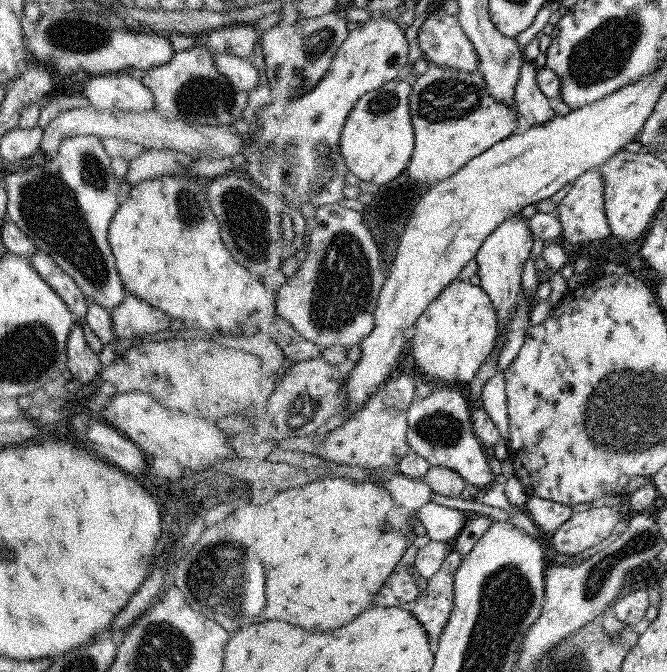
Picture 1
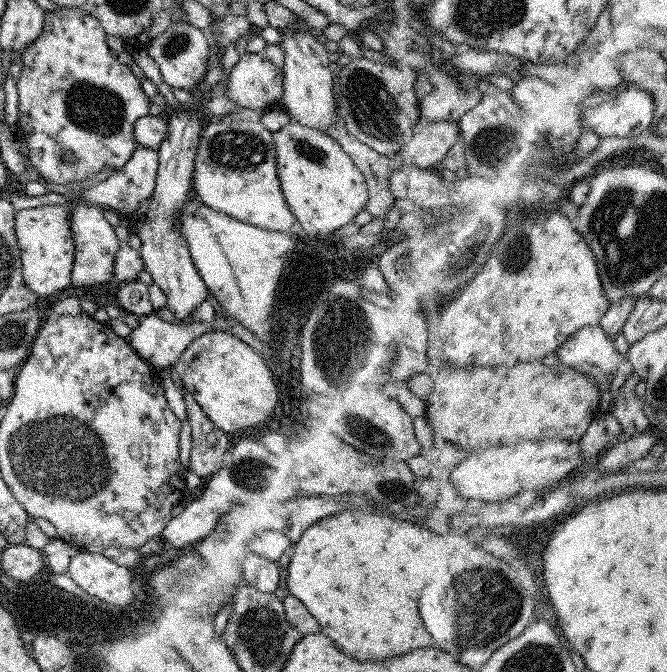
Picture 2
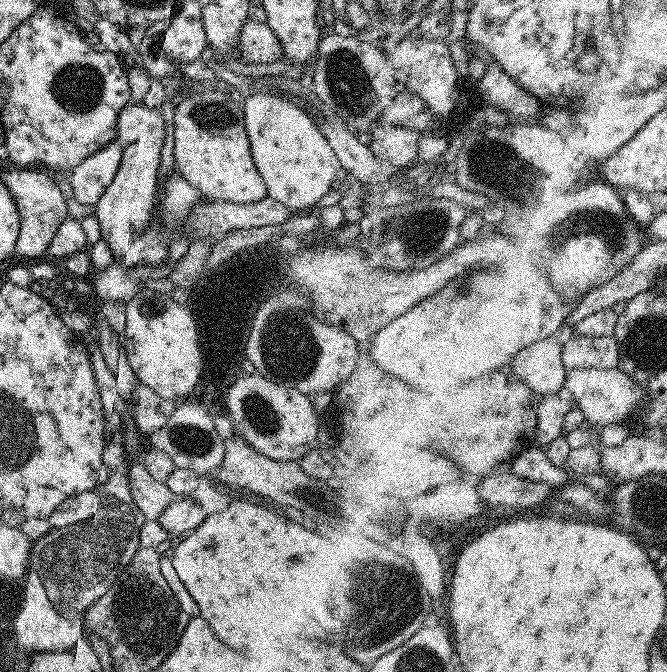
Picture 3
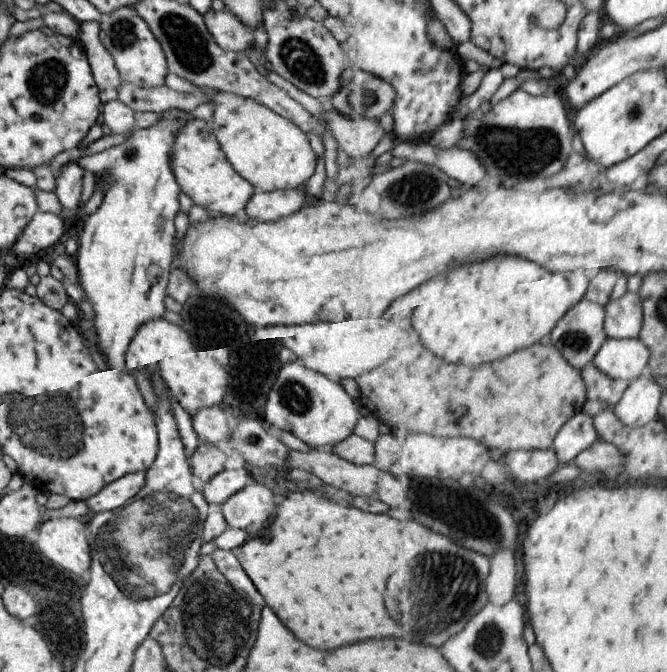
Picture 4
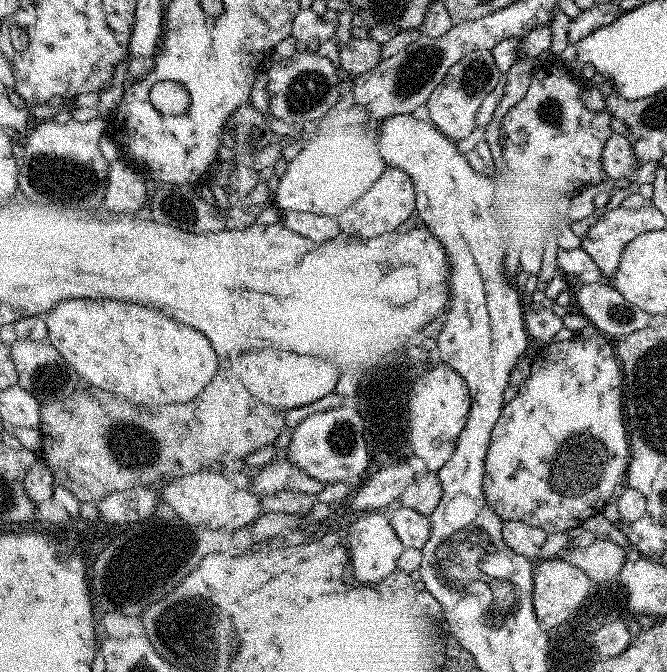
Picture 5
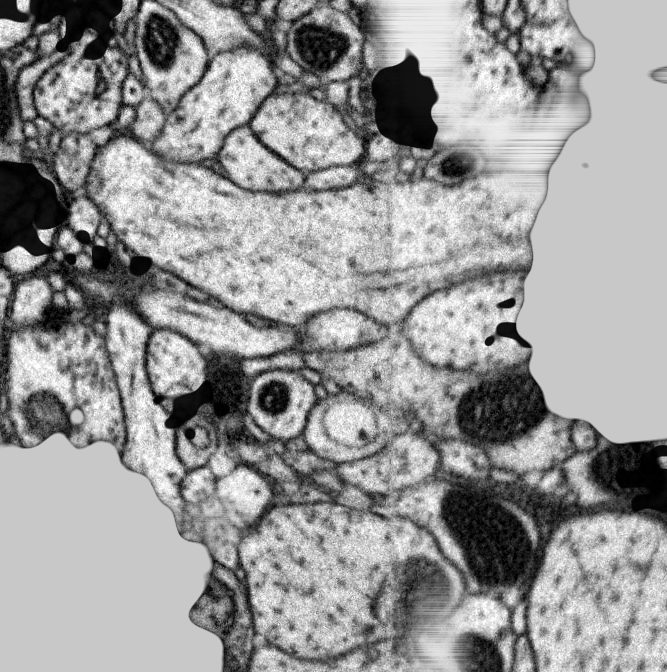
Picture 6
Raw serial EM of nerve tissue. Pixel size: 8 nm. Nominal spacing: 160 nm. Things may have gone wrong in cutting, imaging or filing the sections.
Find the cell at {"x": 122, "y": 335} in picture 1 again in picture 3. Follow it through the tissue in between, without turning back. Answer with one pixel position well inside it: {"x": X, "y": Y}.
{"x": 541, "y": 366}

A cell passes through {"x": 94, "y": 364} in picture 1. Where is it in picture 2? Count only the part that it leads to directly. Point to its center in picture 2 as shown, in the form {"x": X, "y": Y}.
{"x": 626, "y": 407}

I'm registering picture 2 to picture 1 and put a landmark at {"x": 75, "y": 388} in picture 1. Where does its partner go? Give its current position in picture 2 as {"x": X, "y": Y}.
{"x": 626, "y": 423}

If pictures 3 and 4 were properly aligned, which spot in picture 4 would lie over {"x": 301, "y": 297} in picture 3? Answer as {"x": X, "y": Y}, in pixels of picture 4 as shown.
{"x": 296, "y": 290}

